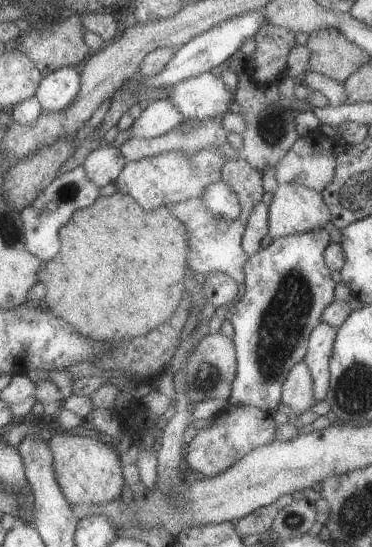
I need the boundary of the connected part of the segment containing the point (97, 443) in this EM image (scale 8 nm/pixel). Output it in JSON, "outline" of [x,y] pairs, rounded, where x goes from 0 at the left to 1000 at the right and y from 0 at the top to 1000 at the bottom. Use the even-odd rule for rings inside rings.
{"outline":[[[169,788],[129,803],[140,861],[151,887],[185,921],[301,916],[325,905],[331,879],[325,845],[296,810],[266,797],[210,799]]]}

